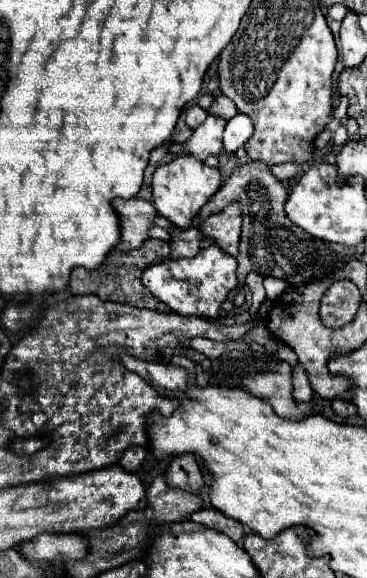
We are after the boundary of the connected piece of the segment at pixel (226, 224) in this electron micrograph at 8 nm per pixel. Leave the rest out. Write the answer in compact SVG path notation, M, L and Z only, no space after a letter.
M232 202L232 206L226 206L222 212L212 214L200 224L200 230L204 236L214 238L216 244L226 250L230 256L238 256L238 242L240 242L240 230L242 230L242 210L238 202Z

